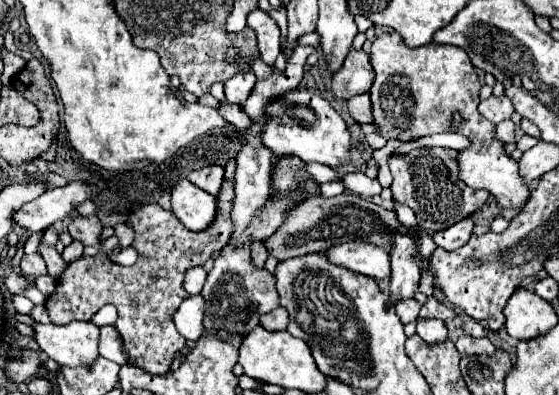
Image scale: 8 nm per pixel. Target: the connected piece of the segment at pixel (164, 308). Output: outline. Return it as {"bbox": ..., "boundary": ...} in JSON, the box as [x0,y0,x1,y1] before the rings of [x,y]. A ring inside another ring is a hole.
{"bbox":[47,205,209,373],"boundary":[[[143,205],[129,217],[129,225],[135,229],[133,247],[139,251],[137,263],[133,267],[123,267],[103,255],[81,257],[69,263],[57,281],[57,293],[49,299],[47,311],[55,325],[67,325],[71,321],[87,321],[105,303],[115,305],[119,311],[115,329],[131,355],[131,363],[149,373],[167,373],[175,353],[187,343],[171,317],[189,297],[183,289],[185,259],[191,257],[197,247],[207,247],[209,235],[205,231],[187,231],[171,211],[159,205]]]}

